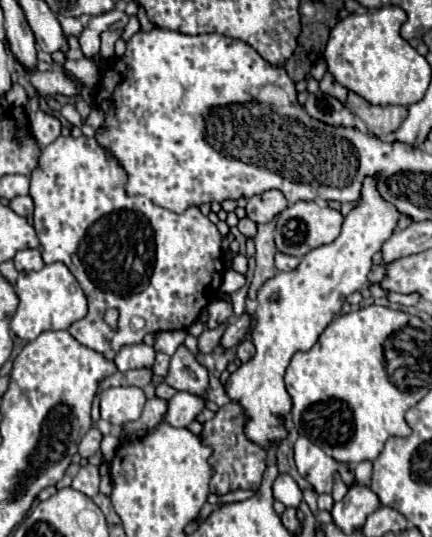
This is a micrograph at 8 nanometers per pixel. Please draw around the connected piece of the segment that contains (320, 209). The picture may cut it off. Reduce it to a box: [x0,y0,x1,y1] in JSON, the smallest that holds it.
[274,200,344,256]

